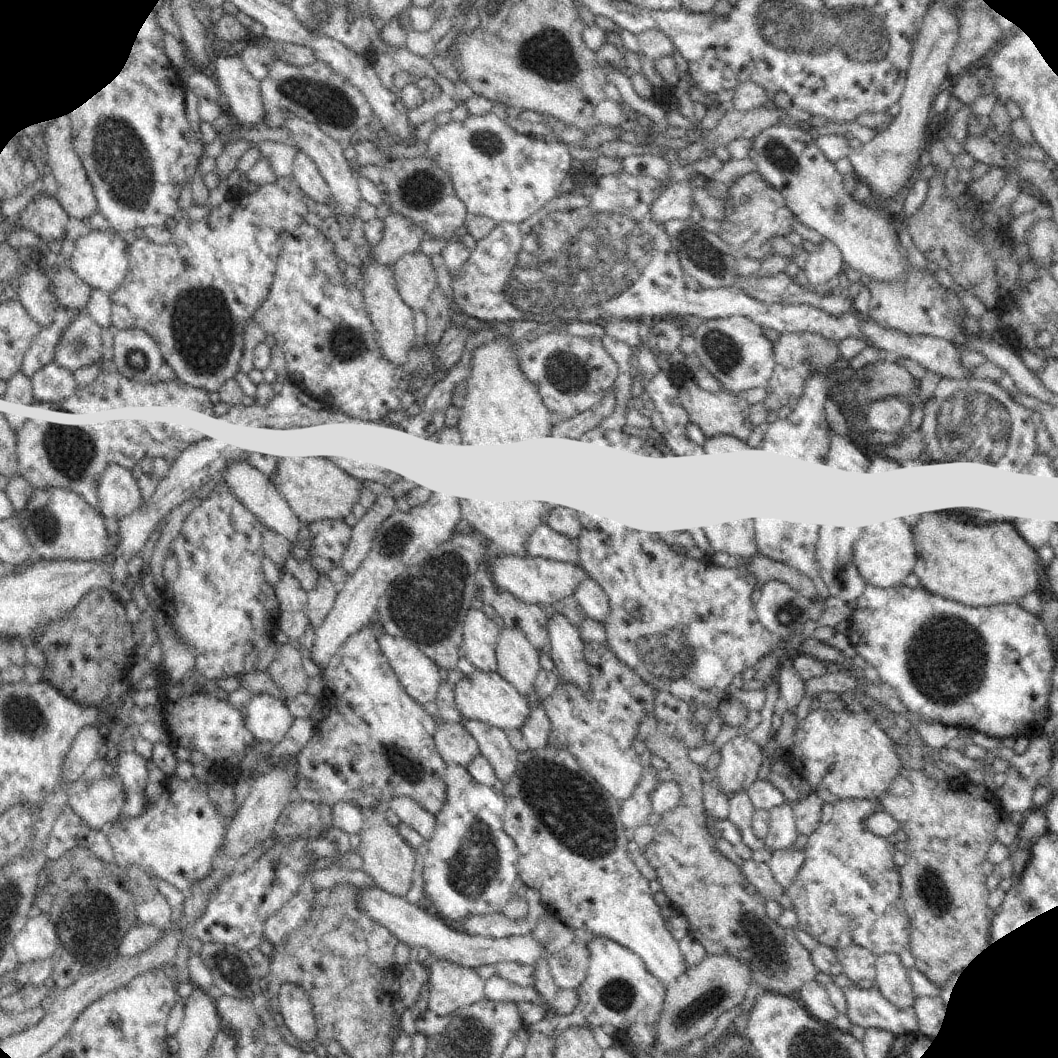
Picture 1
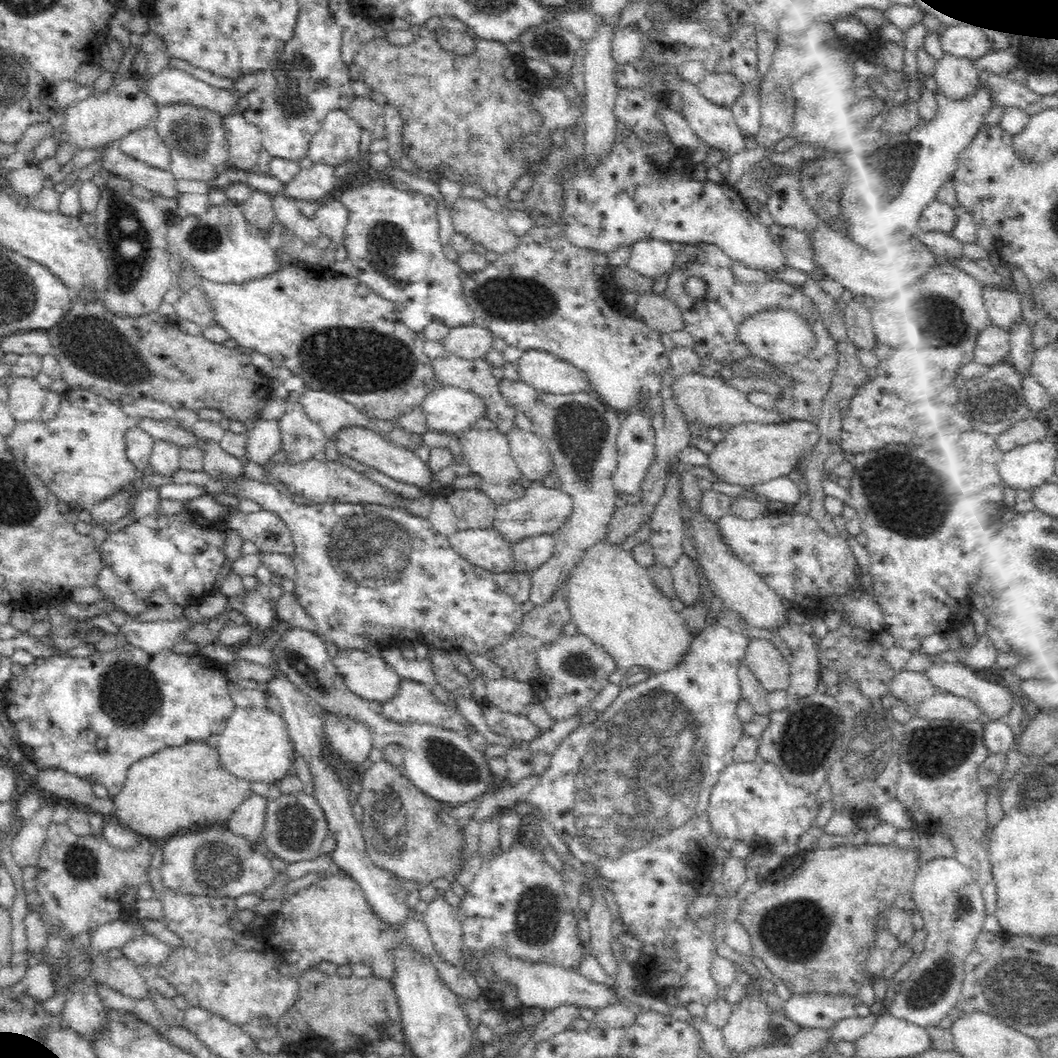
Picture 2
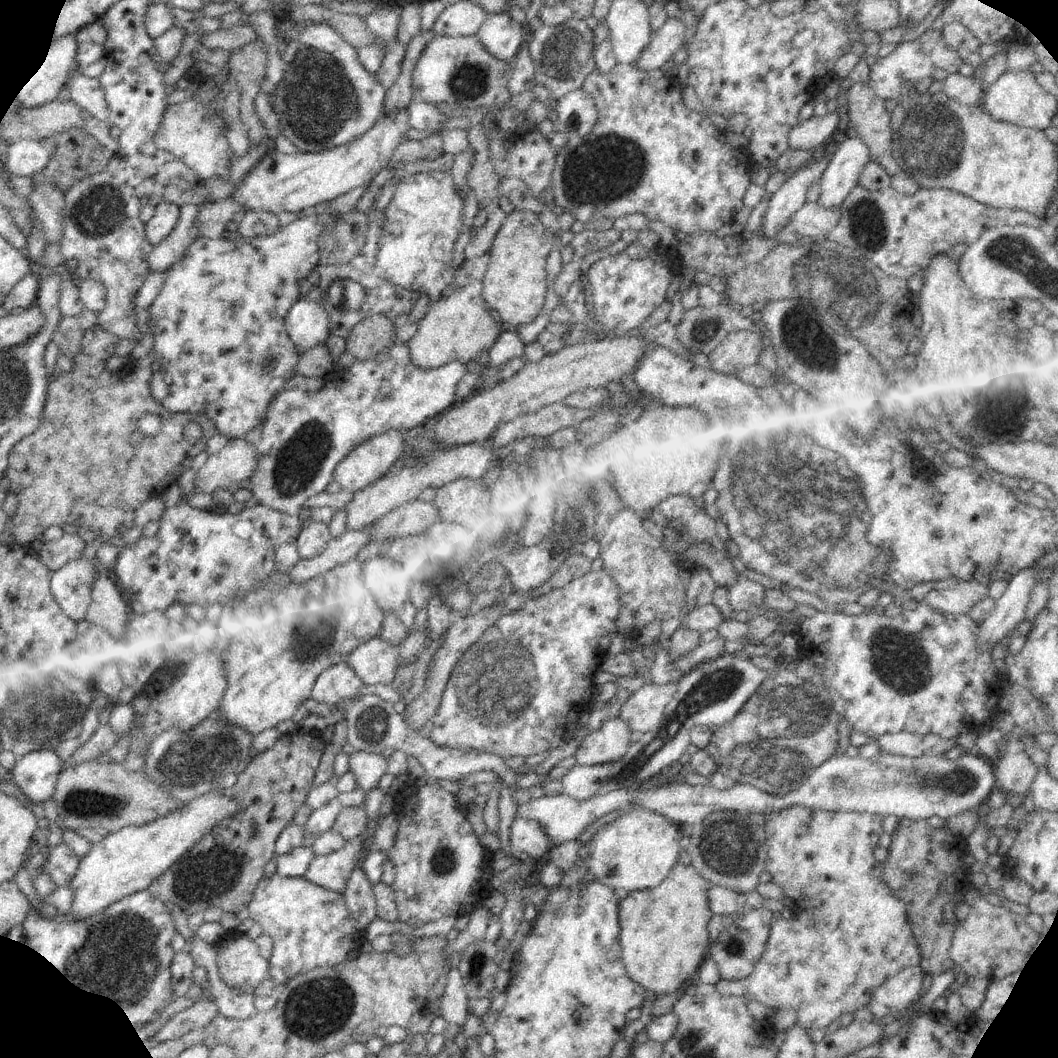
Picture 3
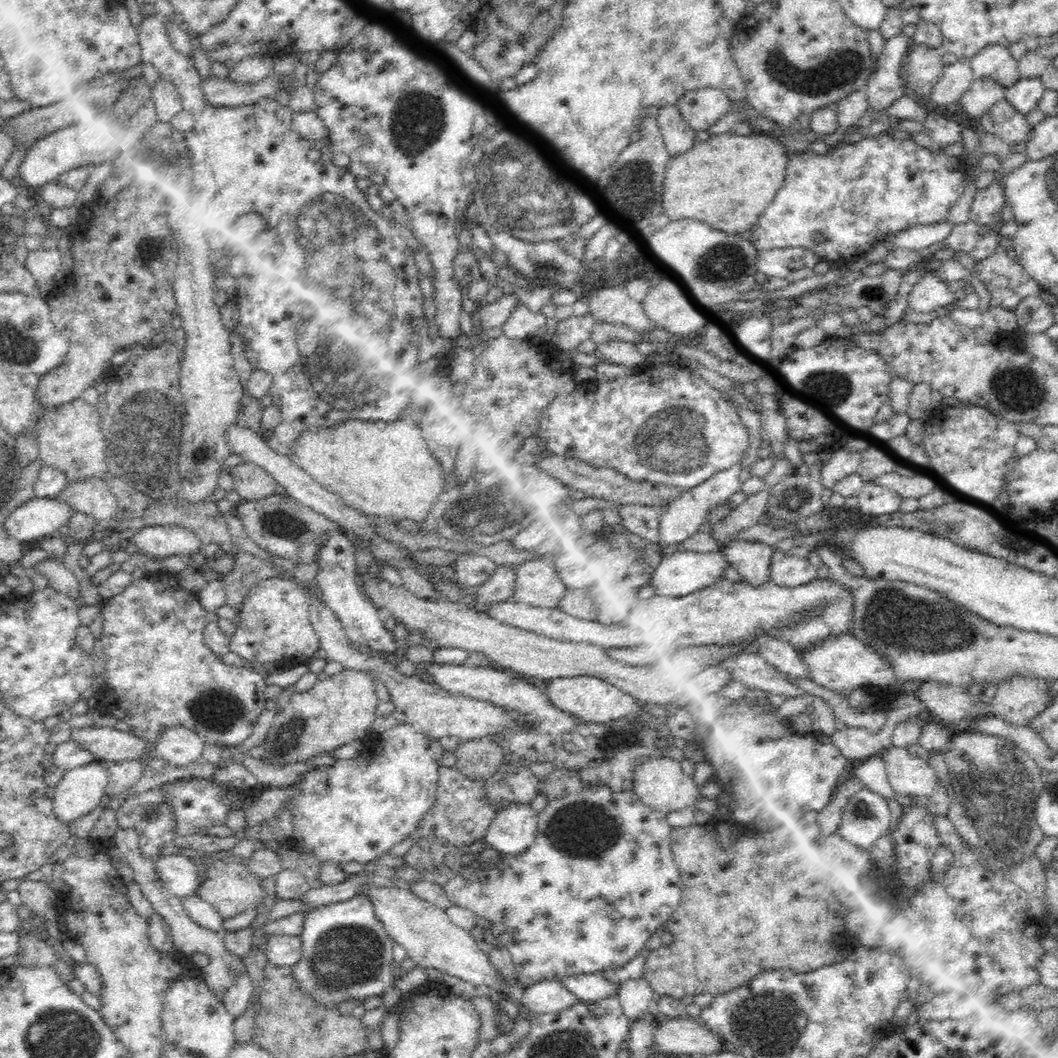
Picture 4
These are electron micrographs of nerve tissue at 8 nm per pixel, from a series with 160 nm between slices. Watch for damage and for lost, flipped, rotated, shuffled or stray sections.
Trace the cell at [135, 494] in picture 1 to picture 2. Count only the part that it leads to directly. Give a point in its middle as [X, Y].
[894, 327]

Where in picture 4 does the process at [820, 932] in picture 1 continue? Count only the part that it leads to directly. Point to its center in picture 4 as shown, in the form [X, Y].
[969, 448]

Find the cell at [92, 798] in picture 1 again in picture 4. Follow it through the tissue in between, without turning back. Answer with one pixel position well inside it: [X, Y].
[548, 997]

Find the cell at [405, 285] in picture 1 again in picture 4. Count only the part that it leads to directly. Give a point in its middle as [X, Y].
[250, 481]

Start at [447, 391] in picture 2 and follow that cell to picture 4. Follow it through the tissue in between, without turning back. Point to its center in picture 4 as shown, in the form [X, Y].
[685, 573]

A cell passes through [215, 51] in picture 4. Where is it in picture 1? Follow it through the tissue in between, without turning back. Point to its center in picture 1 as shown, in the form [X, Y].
[857, 28]

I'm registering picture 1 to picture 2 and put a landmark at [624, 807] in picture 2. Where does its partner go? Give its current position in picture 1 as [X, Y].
[613, 242]

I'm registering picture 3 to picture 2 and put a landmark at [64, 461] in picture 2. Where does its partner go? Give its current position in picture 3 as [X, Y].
[308, 941]

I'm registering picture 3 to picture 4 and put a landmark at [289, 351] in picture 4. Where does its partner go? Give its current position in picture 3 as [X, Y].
[836, 445]

